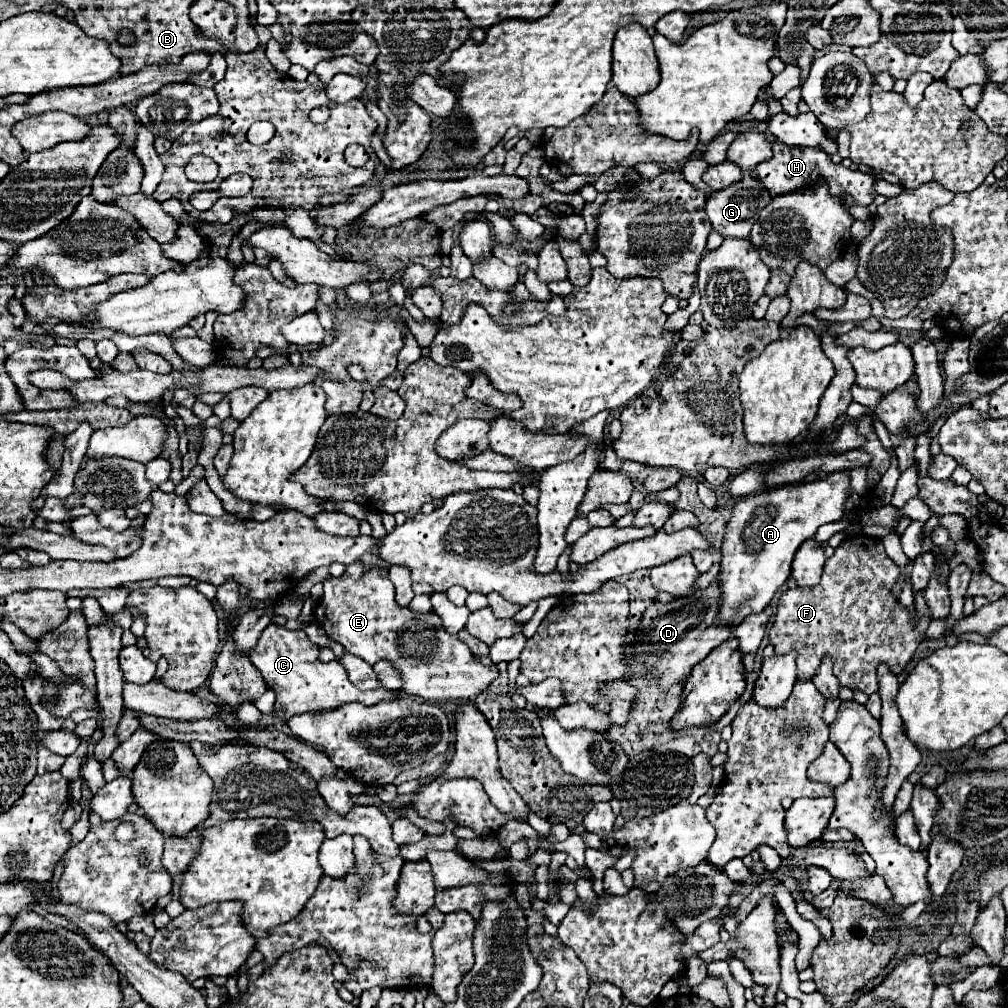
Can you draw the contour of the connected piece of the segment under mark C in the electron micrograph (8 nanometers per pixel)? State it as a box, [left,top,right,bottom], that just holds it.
[251,625,401,719]

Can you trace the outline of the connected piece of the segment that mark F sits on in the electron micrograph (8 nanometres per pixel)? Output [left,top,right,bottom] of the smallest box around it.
[769,535,931,695]

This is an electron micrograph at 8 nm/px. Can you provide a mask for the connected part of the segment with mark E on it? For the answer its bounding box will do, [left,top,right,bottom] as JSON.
[315,563,497,701]

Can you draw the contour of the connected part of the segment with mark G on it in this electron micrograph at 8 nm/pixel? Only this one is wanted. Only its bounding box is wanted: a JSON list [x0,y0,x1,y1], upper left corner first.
[707,171,771,239]

